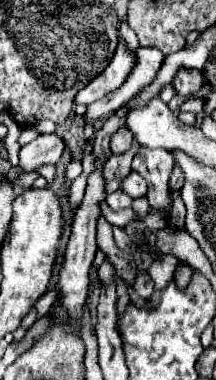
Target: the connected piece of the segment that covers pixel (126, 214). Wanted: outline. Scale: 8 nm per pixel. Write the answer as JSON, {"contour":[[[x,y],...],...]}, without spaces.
{"contour":[[[105,201],[100,203],[100,207],[102,214],[108,222],[121,228],[125,227],[128,223],[137,218],[135,212],[131,207],[121,210],[121,213],[113,212],[107,206]]]}

